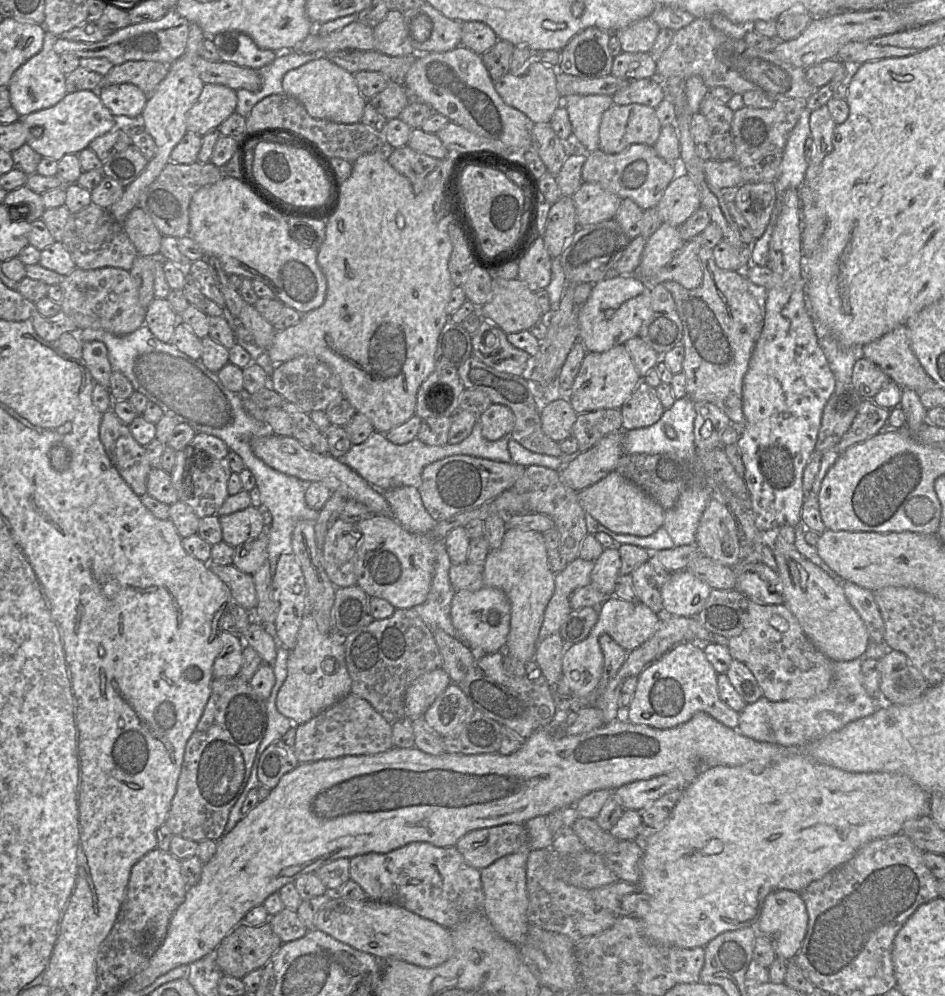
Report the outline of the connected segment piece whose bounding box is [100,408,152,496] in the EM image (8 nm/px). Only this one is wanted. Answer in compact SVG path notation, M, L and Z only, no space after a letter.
M112 408L102 415L100 440L121 477L138 496L147 493L147 479L152 466L146 448L140 445Z

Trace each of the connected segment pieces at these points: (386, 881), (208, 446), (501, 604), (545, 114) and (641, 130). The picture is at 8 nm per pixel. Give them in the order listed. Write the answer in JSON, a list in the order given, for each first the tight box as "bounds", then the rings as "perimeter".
[{"bounds":[349,842,484,929],"perimeter":[[[413,842],[387,853],[367,853],[349,859],[350,879],[366,893],[368,899],[399,905],[447,929],[453,929],[475,912],[483,911],[484,892],[480,870],[469,866],[456,847],[436,847]]]},{"bounds":[171,433,232,518],"perimeter":[[[197,433],[193,440],[182,450],[177,451],[176,463],[171,475],[172,485],[179,500],[190,506],[199,518],[217,513],[229,496],[227,483],[232,473],[228,446],[216,436]]]},{"bounds":[451,586,511,654],"perimeter":[[[484,586],[475,592],[456,591],[451,604],[451,619],[459,638],[477,654],[504,653],[510,632],[511,605],[502,590]]]},{"bounds":[494,57,563,124],"perimeter":[[[535,57],[519,75],[510,72],[494,81],[494,87],[504,102],[524,113],[532,124],[550,123],[554,112],[563,104],[557,87],[558,70]]]},{"bounds":[599,103,661,154],"perimeter":[[[613,103],[602,116],[599,149],[607,154],[617,154],[632,144],[654,146],[661,128],[654,108]]]}]

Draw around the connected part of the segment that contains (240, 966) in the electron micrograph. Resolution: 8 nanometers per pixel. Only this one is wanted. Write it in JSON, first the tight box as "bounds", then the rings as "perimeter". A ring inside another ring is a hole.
{"bounds":[215,922,281,979],"perimeter":[[[242,922],[215,949],[216,964],[223,975],[242,979],[253,970],[263,969],[281,944],[281,939],[276,935],[269,923],[253,926]]]}

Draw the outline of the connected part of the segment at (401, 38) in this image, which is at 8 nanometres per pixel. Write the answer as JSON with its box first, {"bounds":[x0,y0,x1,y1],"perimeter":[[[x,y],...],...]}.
{"bounds":[373,10,414,57],"perimeter":[[[389,10],[385,18],[373,28],[374,50],[392,57],[414,54],[409,42],[403,13]]]}

